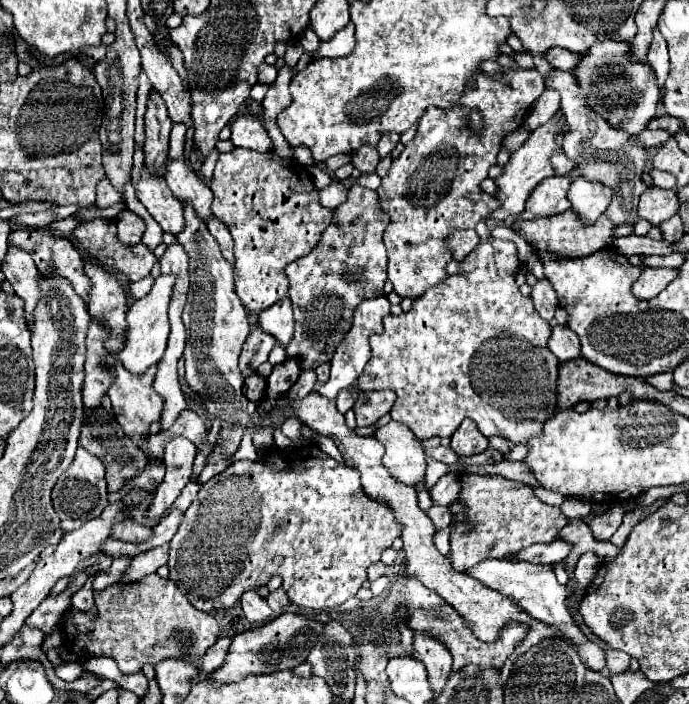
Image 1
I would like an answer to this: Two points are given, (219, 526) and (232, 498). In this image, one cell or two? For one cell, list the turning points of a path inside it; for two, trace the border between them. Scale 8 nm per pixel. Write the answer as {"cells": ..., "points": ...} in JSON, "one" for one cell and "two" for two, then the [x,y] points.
{"cells":"one","points":[[230,513]]}

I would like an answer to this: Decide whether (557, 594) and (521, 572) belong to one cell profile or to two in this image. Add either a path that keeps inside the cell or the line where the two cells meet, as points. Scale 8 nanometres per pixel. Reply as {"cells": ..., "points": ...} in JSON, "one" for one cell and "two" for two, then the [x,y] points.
{"cells":"one","points":[[538,589]]}

